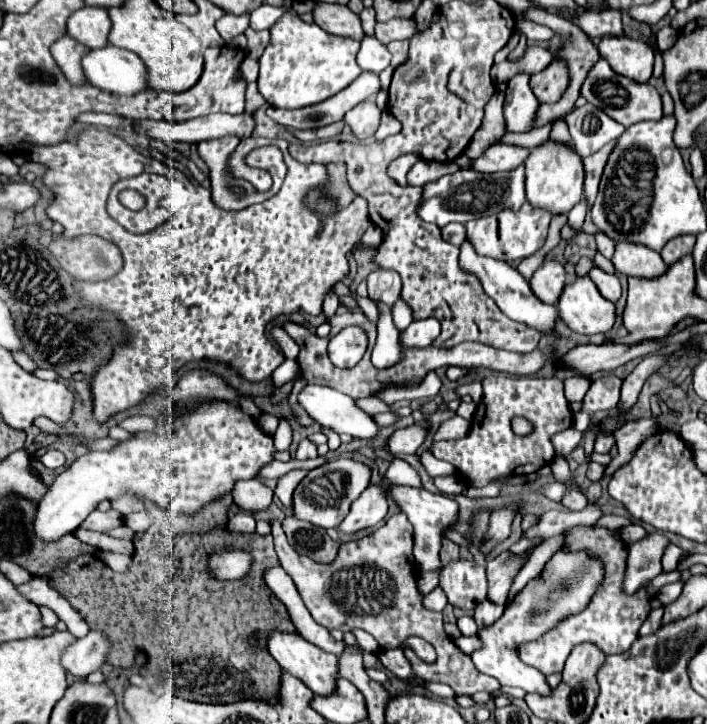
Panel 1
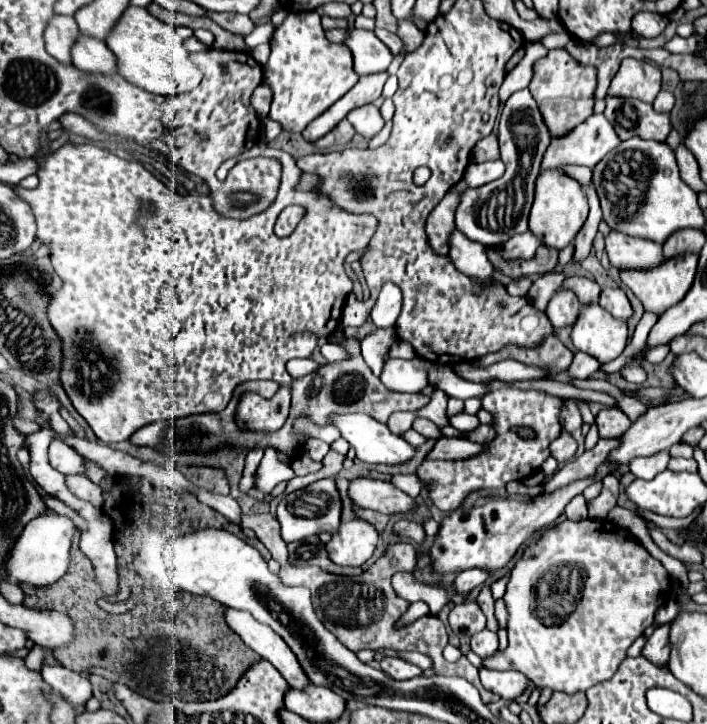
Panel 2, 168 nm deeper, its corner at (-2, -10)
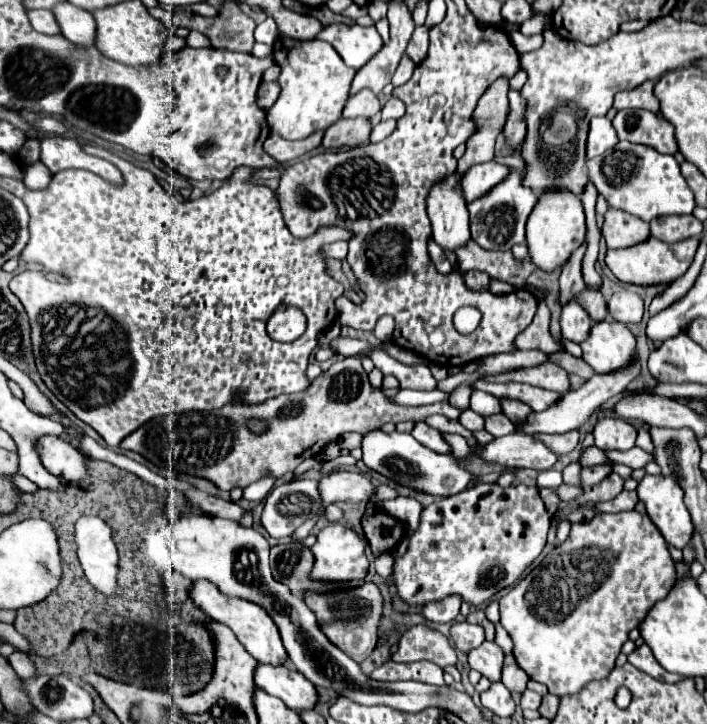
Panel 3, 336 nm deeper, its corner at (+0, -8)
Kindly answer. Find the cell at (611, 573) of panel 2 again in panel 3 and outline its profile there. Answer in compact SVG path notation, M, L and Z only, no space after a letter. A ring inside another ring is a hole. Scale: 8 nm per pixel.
M637 510L601 514L591 522L573 524L569 538L499 600L501 626L509 632L515 644L515 660L529 678L543 682L555 696L575 694L587 682L609 676L629 632L639 626L655 602L667 596L675 580L675 562L667 542L649 516Z

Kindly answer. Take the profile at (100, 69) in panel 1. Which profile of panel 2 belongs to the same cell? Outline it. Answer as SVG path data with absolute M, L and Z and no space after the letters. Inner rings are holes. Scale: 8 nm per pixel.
M79 36L73 46L71 56L73 56L73 66L83 72L101 74L101 76L119 74L117 58L111 54L105 42L99 42L95 38Z

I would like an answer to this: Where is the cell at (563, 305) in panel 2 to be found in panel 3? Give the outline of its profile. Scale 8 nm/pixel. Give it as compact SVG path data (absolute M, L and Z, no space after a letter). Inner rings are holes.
M571 300L561 310L561 332L565 340L571 340L575 344L581 344L587 338L587 332L591 330L593 320L587 316L583 306L579 302Z

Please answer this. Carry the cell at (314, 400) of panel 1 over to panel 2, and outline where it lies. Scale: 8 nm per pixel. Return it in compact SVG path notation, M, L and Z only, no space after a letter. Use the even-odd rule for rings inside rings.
M329 414L329 424L341 432L341 438L345 438L349 446L355 448L357 458L367 464L401 464L407 462L415 452L415 448L401 436L391 434L385 424L369 418L367 414Z

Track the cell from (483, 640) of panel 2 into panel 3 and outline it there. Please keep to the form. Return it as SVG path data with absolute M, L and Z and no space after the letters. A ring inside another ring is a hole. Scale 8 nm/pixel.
M483 642L479 648L469 652L469 664L473 670L489 678L489 682L499 682L503 668L503 650L495 642Z

